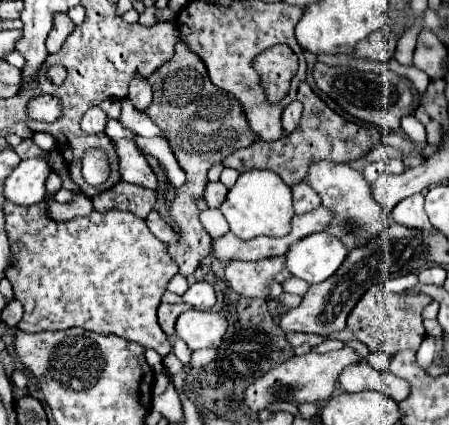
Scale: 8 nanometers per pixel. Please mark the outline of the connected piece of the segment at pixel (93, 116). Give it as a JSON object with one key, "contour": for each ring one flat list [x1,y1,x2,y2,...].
{"contour":[[99,107,90,108,81,120,81,129,90,129,90,134,96,134,105,130,108,116]]}

